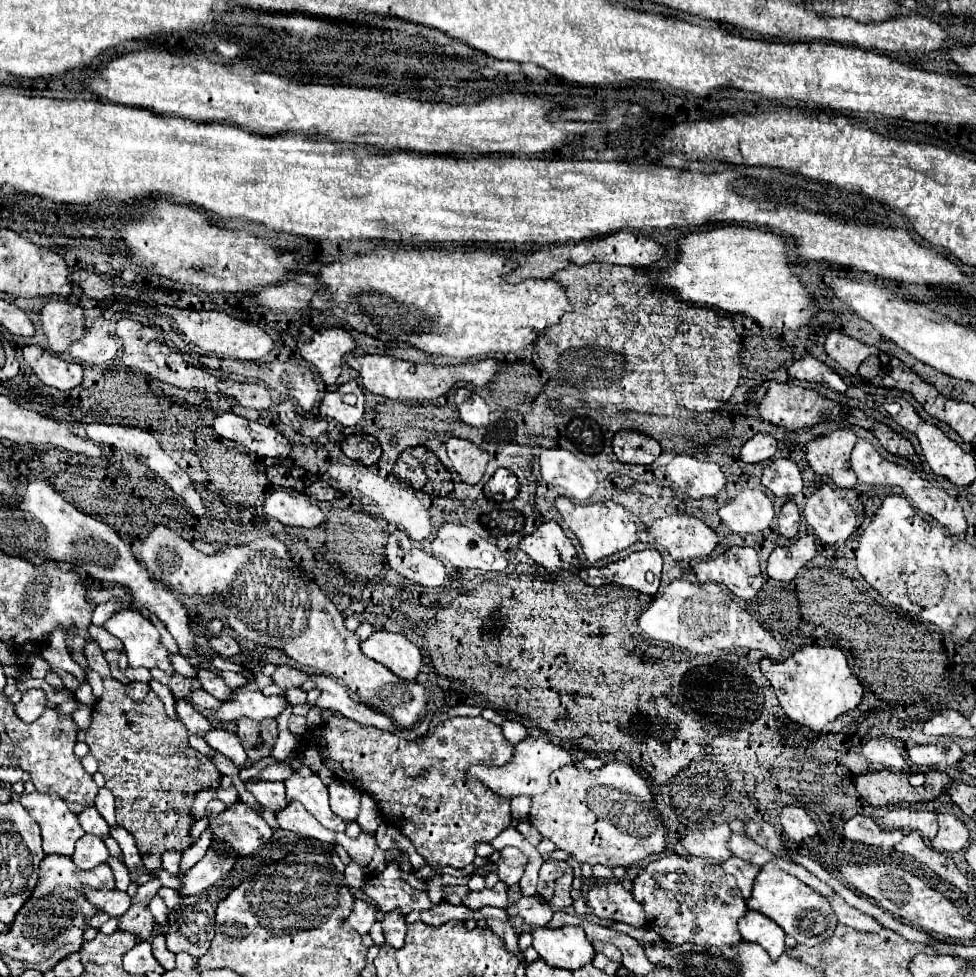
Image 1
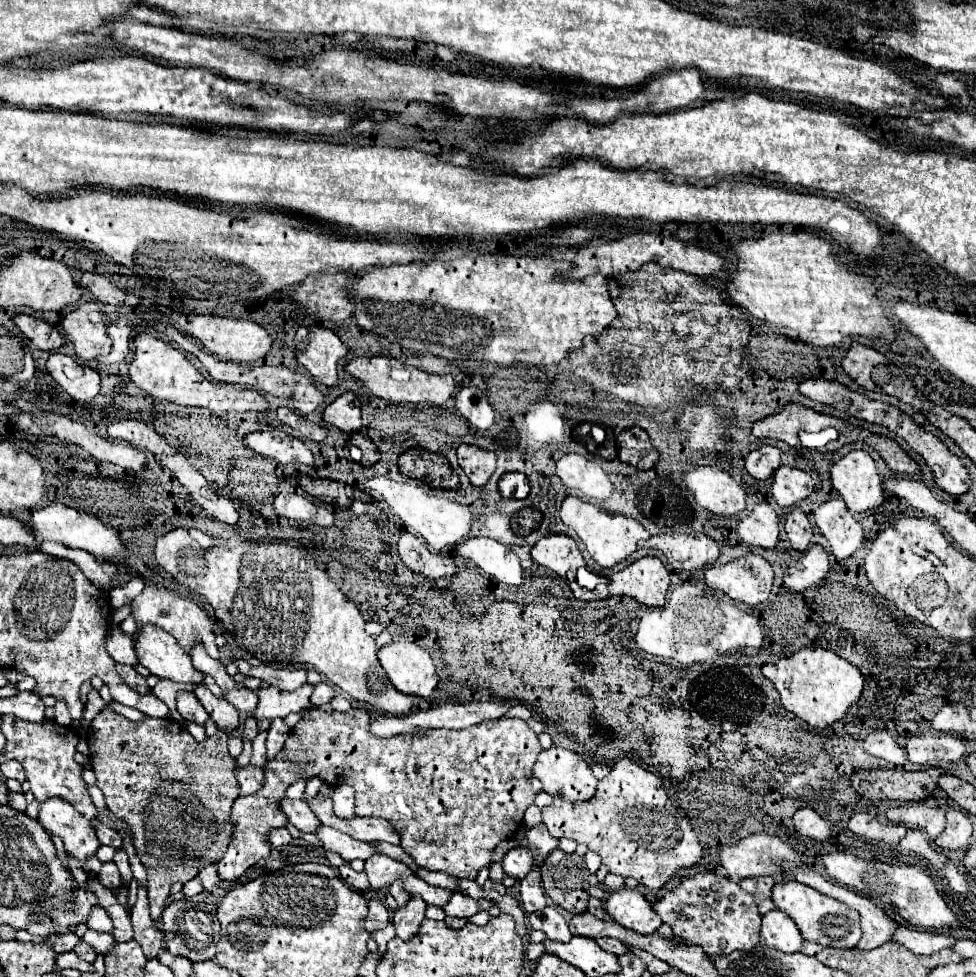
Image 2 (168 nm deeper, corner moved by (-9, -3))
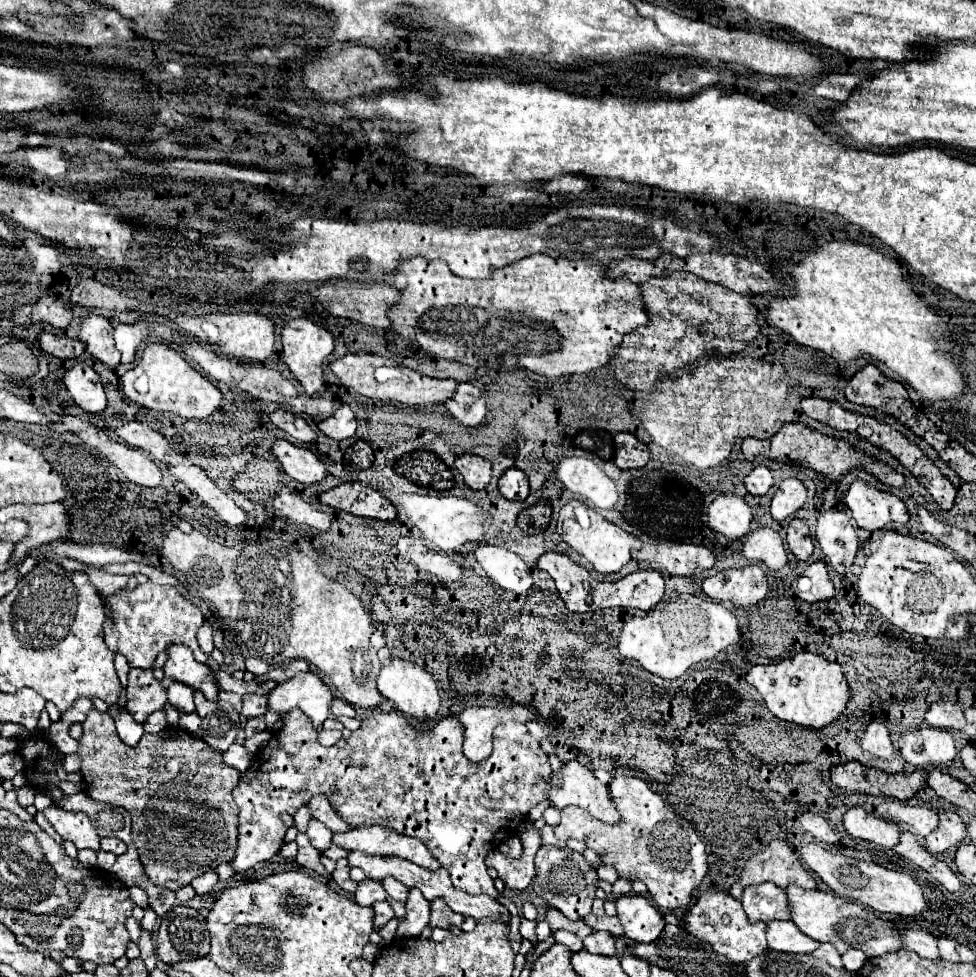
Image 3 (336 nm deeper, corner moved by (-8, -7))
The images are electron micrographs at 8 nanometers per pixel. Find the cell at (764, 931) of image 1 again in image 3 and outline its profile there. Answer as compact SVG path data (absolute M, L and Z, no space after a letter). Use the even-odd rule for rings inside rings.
M791 920L769 922L767 924L767 942L769 942L771 950L791 952L791 954L809 954L819 946L819 942L805 936Z

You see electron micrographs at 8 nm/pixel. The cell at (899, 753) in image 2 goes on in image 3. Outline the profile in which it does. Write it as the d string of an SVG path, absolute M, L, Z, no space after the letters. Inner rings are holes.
M871 722L863 736L863 750L877 758L891 760L895 754L895 740L891 738L891 732L883 724Z

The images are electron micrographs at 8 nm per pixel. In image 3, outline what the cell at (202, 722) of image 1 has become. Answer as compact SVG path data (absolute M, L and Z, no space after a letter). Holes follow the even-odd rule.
M171 684L169 686L169 704L177 708L183 714L193 714L195 712L195 702L193 702L193 690L187 688L185 684Z

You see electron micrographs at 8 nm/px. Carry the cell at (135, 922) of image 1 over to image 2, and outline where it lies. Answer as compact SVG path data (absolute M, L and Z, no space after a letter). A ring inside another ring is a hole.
M102 708L92 720L86 740L90 748L90 764L96 774L96 786L102 790L108 810L132 828L134 848L148 872L148 898L154 902L150 914L152 920L158 920L170 894L170 886L174 882L186 884L202 868L222 860L228 848L228 840L232 836L230 808L240 794L234 778L236 762L230 758L226 748L228 736L218 730L208 740L198 742L174 720L146 718L142 722L130 722L112 708Z

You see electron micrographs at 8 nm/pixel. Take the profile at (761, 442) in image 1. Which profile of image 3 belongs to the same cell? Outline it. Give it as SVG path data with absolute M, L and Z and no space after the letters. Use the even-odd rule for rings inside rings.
M759 464L755 466L747 476L745 476L745 486L749 490L749 494L755 494L755 496L763 496L769 492L769 488L773 486L773 474L767 466Z

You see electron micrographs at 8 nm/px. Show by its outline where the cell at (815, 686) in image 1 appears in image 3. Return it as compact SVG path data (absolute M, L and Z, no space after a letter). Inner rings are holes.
M809 652L795 654L779 664L753 666L747 672L747 682L761 692L767 708L779 720L807 728L823 728L835 722L849 702L849 684L841 672L841 666Z

